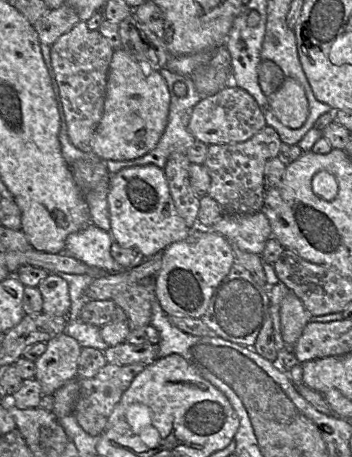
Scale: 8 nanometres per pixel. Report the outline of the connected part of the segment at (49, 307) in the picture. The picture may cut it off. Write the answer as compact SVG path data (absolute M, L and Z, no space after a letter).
M49 274L38 285L42 296L42 312L51 316L67 316L70 296L67 282L58 274Z

